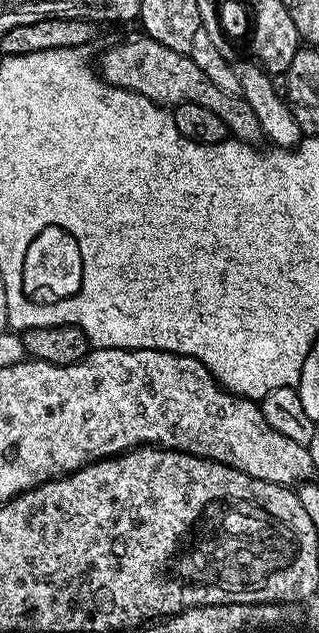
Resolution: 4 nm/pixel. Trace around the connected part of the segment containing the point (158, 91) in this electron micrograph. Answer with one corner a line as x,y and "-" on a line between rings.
139,36
131,42
122,42
119,46
104,51
102,59
96,62
96,66
100,71
100,77
116,88
131,90
140,96
148,96
148,100
167,108
176,107
181,102
200,104
203,108
216,112
216,116
224,120
227,131
237,141
251,144
263,141
260,120
256,112
252,112
248,100
244,100
241,94
229,94
216,88
216,84
212,84
212,80
208,80
208,76
204,76
204,72
196,68
189,54
172,52
172,48
164,48
164,44
156,40

